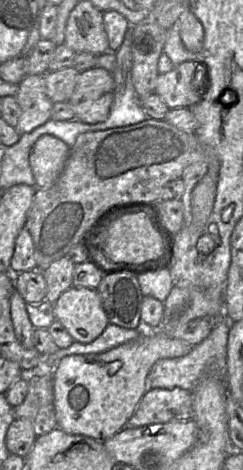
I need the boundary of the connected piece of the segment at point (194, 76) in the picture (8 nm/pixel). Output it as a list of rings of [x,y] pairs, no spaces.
[[[185,61],[164,74],[159,74],[155,93],[169,109],[188,108],[202,99],[200,80],[206,80],[206,67]]]

